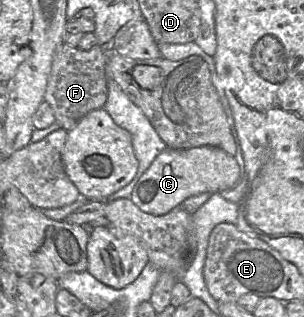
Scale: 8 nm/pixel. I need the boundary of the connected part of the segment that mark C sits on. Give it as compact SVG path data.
M201 146L190 149L166 147L155 157L135 185L131 200L152 215L165 215L191 196L220 193L232 188L239 180L240 169L235 157L219 147Z

